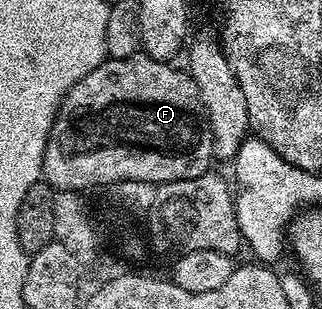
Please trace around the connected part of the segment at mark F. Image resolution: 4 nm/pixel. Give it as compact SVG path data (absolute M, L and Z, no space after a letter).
M139 54L115 60L107 58L96 70L84 74L76 86L66 91L54 116L41 165L45 183L62 194L86 194L89 188L102 188L105 184L115 186L130 179L171 184L207 172L210 160L215 159L210 118L189 71L182 69L181 72L174 66L165 60Z

